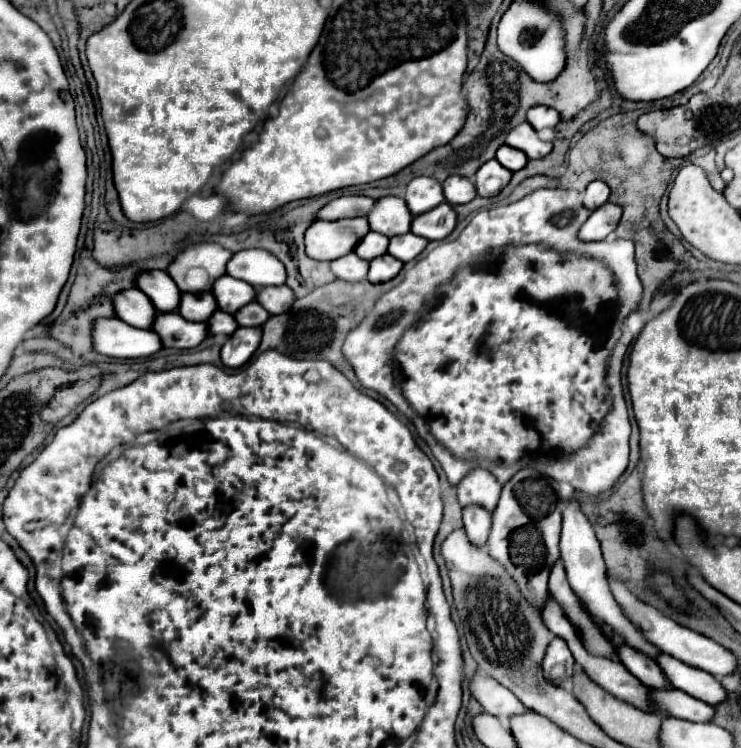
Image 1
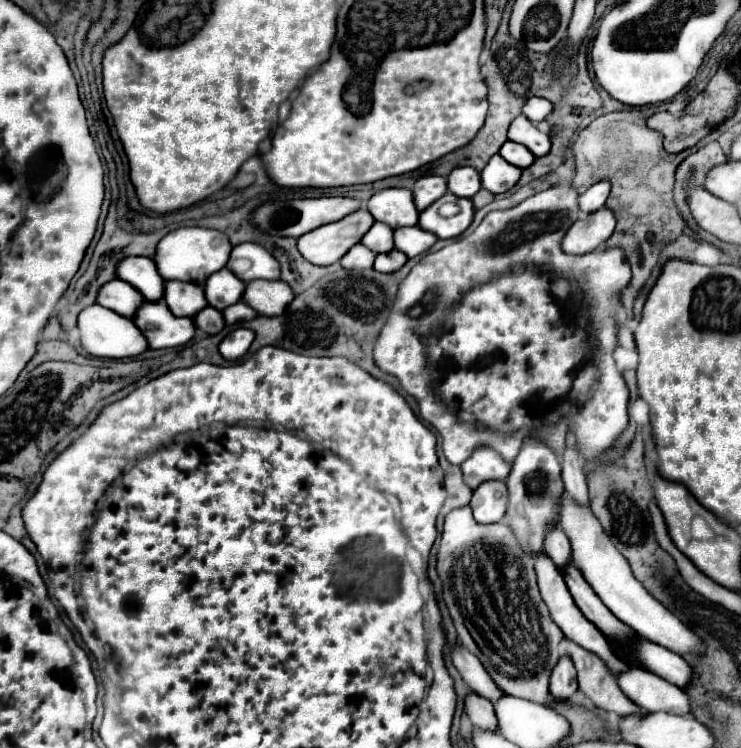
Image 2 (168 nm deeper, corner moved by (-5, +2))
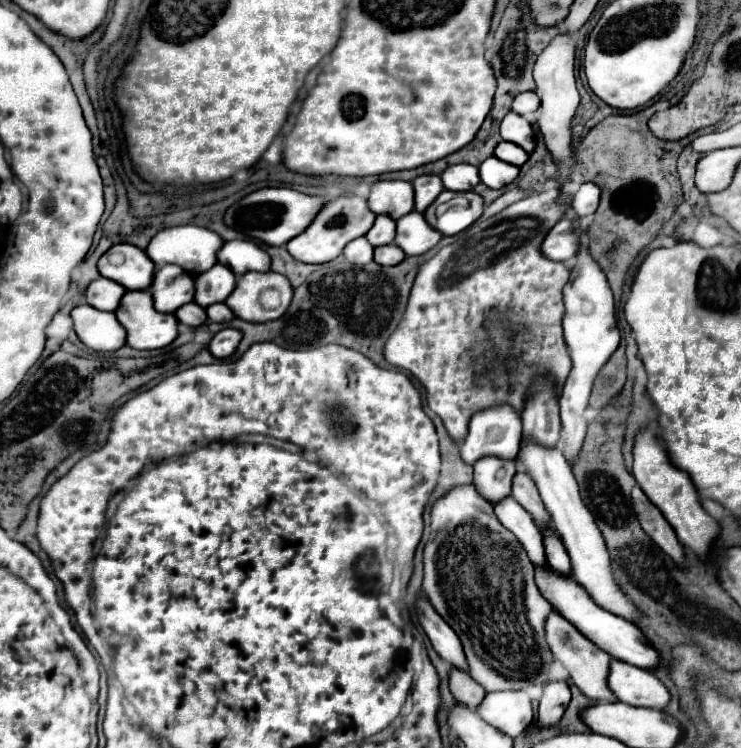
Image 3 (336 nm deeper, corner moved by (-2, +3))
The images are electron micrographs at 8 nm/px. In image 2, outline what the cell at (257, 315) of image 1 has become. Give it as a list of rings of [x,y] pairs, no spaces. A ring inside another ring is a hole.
[[[236,302],[236,304],[228,306],[228,308],[224,308],[224,310],[222,310],[222,316],[224,316],[224,322],[226,322],[226,324],[238,324],[238,322],[256,318],[256,312],[254,312],[248,304]]]

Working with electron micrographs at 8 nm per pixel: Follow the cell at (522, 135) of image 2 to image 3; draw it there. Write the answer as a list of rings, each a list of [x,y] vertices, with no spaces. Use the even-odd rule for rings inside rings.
[[[513,111],[509,115],[505,115],[505,119],[501,123],[501,139],[523,147],[527,153],[533,153],[533,149],[535,149],[533,127],[521,115],[517,115]]]

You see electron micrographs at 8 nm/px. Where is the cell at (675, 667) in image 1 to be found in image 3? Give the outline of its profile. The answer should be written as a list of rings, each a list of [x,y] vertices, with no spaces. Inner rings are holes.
[[[535,567],[535,581],[537,581],[537,587],[543,593],[543,597],[553,605],[553,609],[557,613],[561,613],[569,623],[573,623],[599,649],[607,651],[611,657],[615,657],[619,661],[625,661],[625,663],[641,667],[641,669],[655,671],[659,667],[659,653],[649,645],[643,631],[637,625],[631,625],[631,621],[625,621],[625,619],[605,611],[603,607],[599,607],[595,601],[591,601],[587,591],[575,579],[561,577],[551,569],[543,571],[543,569]]]

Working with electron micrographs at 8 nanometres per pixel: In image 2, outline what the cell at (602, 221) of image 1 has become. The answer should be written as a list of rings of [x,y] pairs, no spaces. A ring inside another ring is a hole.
[[[608,208],[592,212],[586,218],[576,220],[568,228],[562,240],[562,250],[566,254],[576,254],[576,256],[588,254],[612,236],[614,226],[616,226],[614,214]]]

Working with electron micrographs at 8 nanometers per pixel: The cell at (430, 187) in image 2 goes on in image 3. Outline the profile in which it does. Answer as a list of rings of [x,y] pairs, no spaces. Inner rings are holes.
[[[421,175],[413,181],[415,189],[415,211],[423,213],[435,199],[437,195],[445,189],[441,183],[441,177],[437,175]]]

